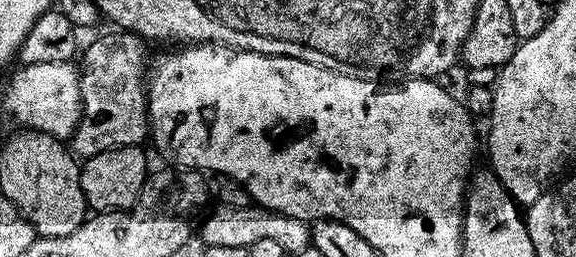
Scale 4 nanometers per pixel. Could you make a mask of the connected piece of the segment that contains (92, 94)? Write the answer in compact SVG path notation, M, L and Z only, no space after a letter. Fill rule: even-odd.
M113 32L97 38L84 50L79 58L81 79L81 119L71 139L71 150L78 159L93 158L108 150L118 150L128 146L141 146L150 137L149 99L147 97L147 62L145 66L146 39L138 34Z

